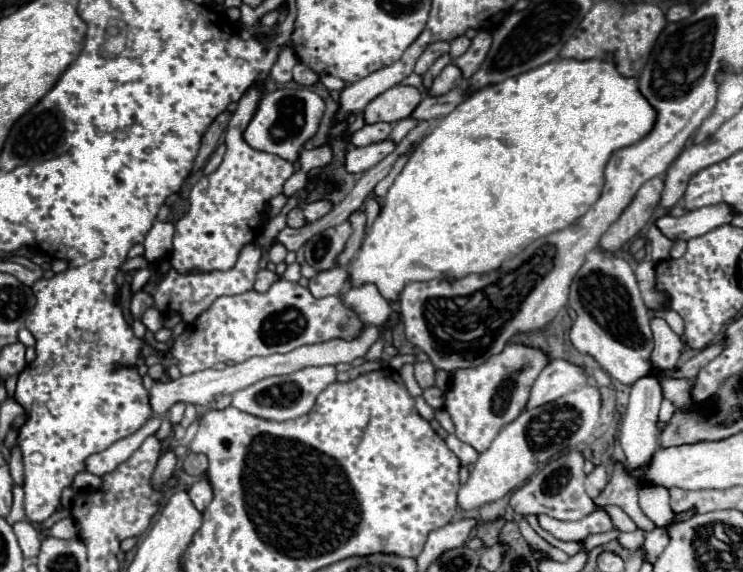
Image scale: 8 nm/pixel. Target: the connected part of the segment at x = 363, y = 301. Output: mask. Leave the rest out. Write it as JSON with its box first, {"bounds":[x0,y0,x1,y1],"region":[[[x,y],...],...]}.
{"bounds":[343,285,393,327],"region":[[[363,285],[359,289],[351,287],[343,297],[345,305],[355,309],[363,323],[385,327],[393,315],[391,305],[379,295],[375,285]]]}

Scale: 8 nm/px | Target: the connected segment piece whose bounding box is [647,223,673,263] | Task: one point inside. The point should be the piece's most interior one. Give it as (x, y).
(661, 245)

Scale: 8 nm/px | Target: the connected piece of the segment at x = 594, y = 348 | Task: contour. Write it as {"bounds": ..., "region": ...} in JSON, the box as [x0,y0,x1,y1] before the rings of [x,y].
{"bounds":[569,251,651,385],"region":[[[591,251],[573,279],[569,307],[577,313],[569,339],[579,353],[593,357],[613,379],[625,385],[633,385],[639,377],[651,371],[651,319],[643,305],[635,273],[625,259]]]}

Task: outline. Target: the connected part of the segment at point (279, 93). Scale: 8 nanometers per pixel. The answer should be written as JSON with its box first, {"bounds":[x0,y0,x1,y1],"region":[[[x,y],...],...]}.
{"bounds":[243,87,325,163],"region":[[[285,87],[285,89],[265,93],[257,105],[253,119],[243,131],[243,139],[247,141],[247,145],[251,145],[257,151],[273,153],[293,163],[297,161],[299,151],[303,149],[303,143],[315,135],[323,111],[325,111],[323,99],[305,87],[297,87],[297,89]]]}

